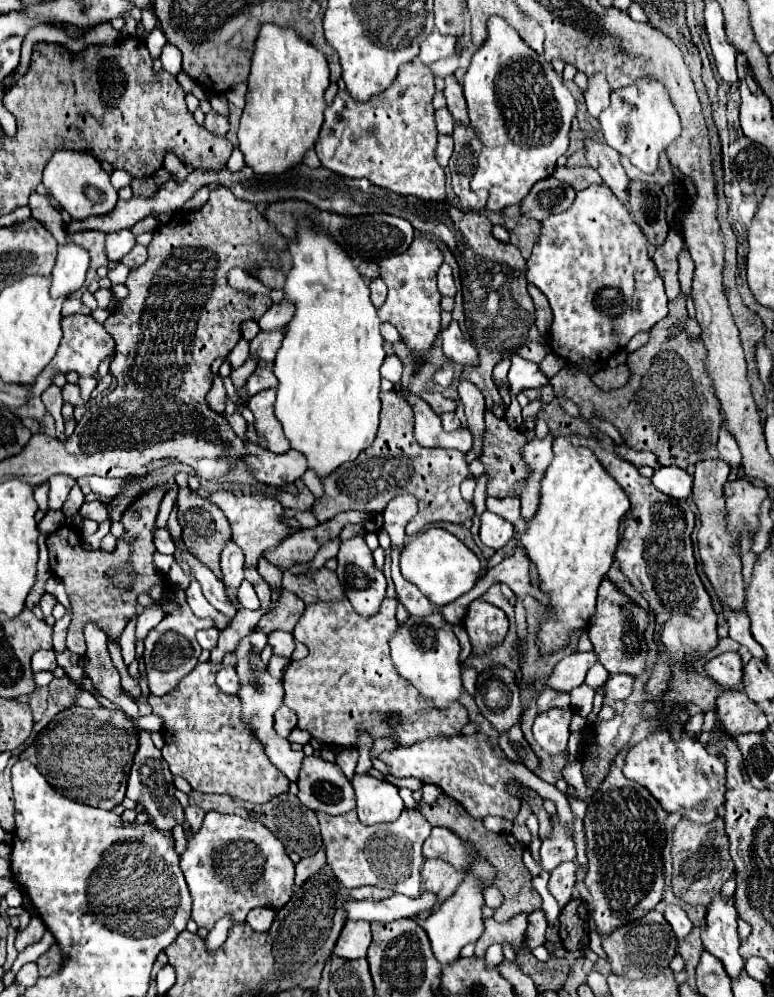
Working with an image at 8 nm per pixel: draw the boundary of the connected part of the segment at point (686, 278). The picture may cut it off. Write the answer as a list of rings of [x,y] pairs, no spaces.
[[[680,250],[678,256],[678,264],[680,264],[680,284],[682,284],[682,294],[688,296],[690,294],[690,284],[692,284],[692,274],[694,274],[694,262],[688,254],[688,250]]]

